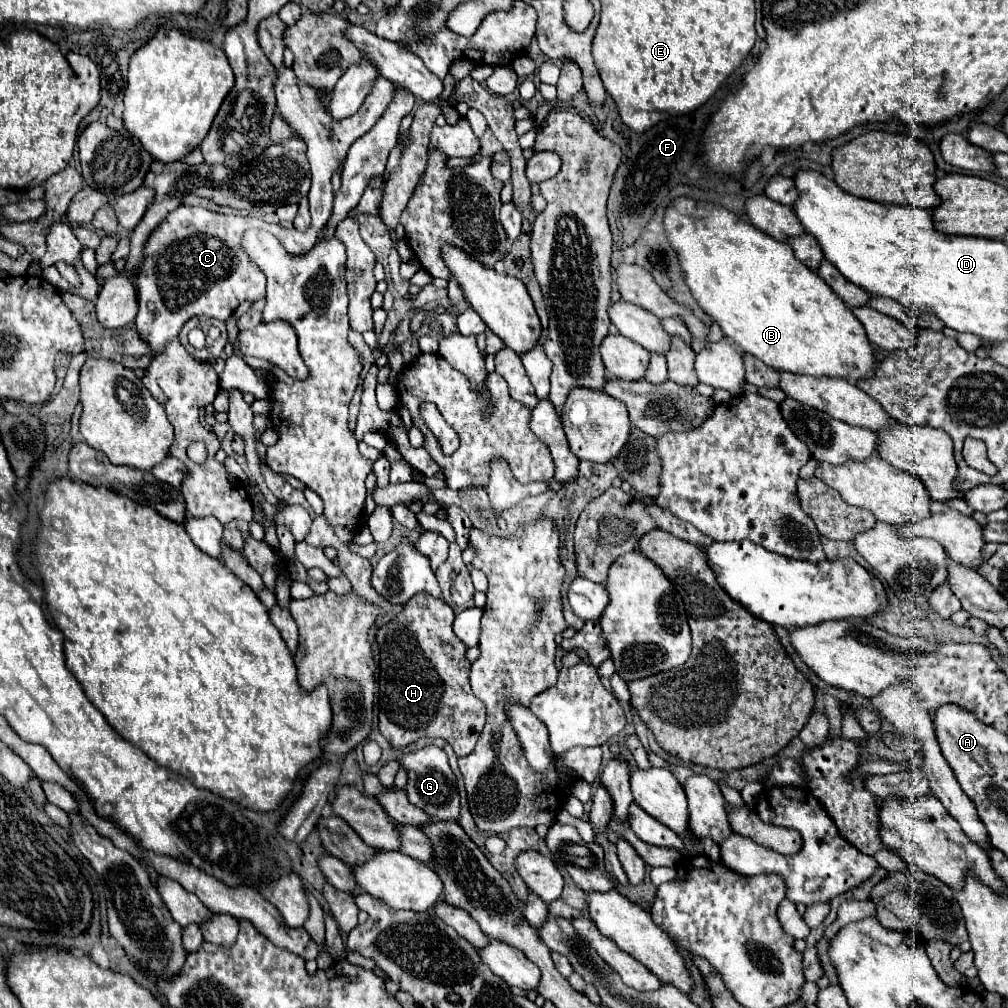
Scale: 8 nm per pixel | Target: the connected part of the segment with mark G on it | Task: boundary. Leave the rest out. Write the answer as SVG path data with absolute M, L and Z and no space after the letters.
M424 746L420 750L414 752L406 752L398 758L398 764L408 772L408 784L406 784L406 796L408 800L418 806L420 810L424 810L428 816L432 816L434 820L458 820L458 812L460 812L460 796L458 796L458 788L456 788L456 780L454 774L448 766L448 758L446 752L438 746Z

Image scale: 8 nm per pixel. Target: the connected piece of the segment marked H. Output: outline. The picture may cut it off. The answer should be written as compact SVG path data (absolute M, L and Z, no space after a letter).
M420 592L388 626L380 626L376 632L382 656L378 730L396 748L408 746L422 736L438 736L454 748L458 758L464 758L474 750L482 734L486 712L468 686L470 662L464 656L466 646L456 638L452 622L454 610L444 600Z

